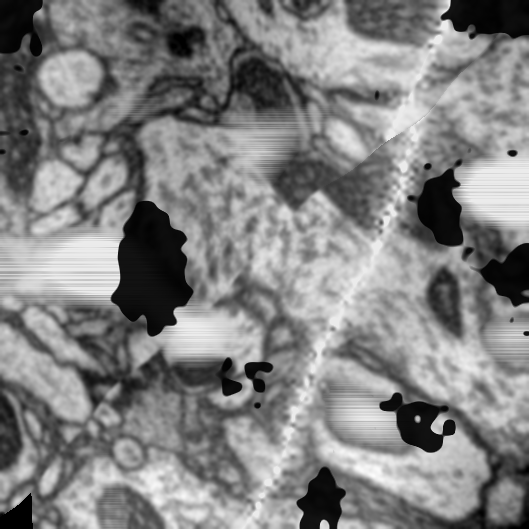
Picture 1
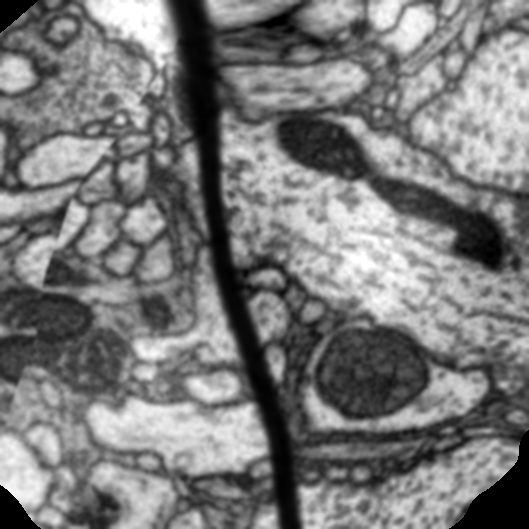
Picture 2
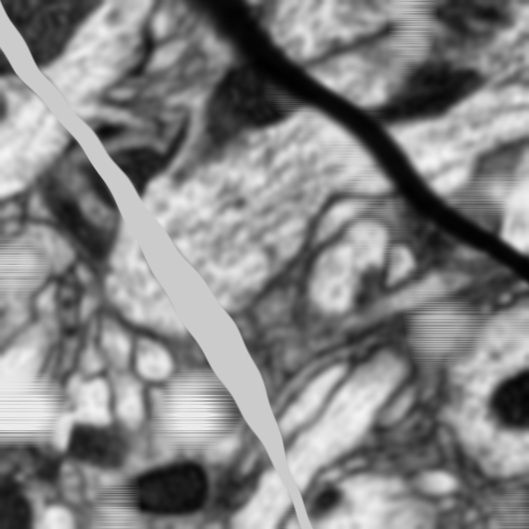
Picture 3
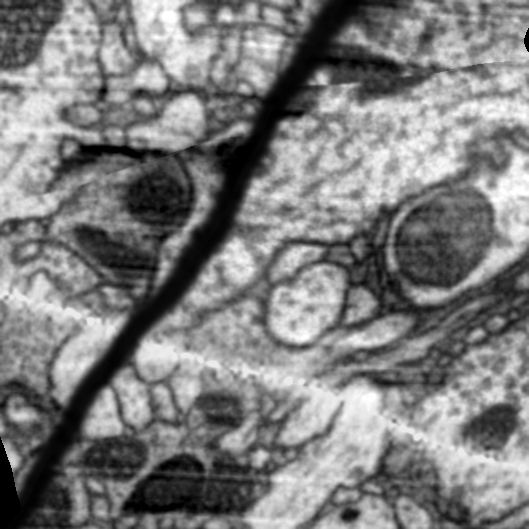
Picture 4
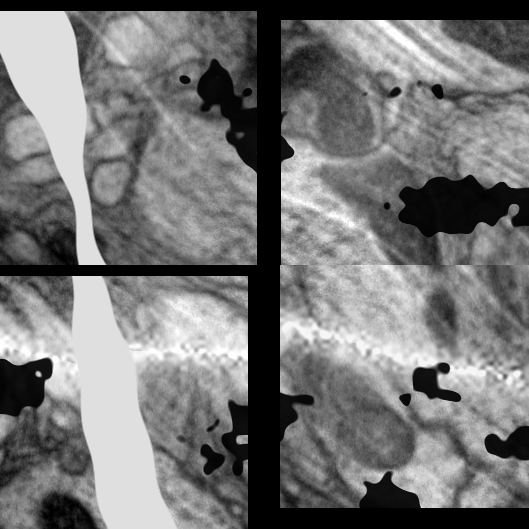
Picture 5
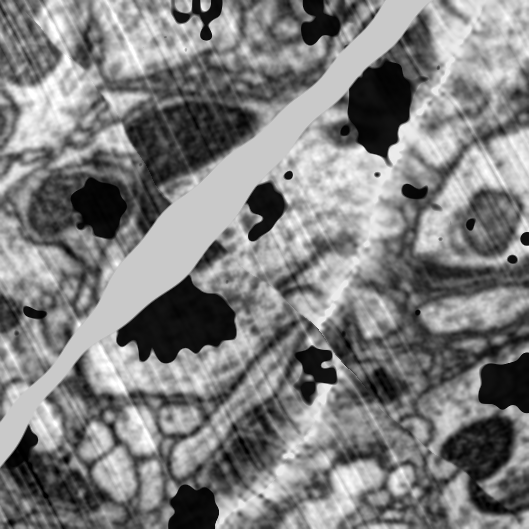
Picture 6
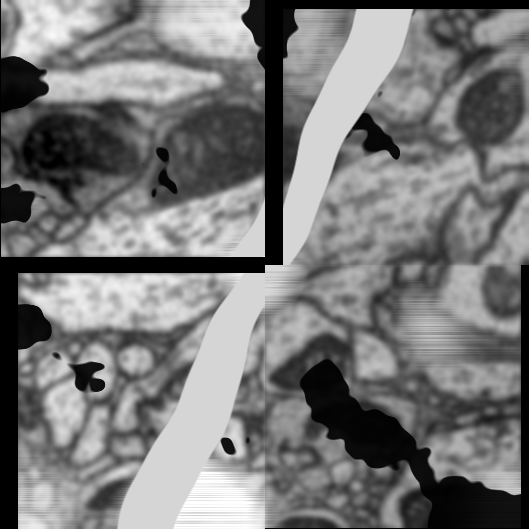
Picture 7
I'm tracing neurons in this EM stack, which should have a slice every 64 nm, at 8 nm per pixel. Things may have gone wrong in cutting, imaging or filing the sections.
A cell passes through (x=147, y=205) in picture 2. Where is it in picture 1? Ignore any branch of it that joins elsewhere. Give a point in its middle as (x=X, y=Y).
(x=116, y=216)

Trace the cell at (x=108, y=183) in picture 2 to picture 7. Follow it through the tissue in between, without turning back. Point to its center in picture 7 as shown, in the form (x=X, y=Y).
(x=57, y=363)

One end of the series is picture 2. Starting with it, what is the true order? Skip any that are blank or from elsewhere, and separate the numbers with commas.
2, 4, 3, 5, 1, 6, 7

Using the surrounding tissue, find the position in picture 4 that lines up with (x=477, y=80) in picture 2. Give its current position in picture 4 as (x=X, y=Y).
(x=305, y=12)

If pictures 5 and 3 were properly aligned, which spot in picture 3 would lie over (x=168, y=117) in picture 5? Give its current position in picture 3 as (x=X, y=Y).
(x=106, y=292)

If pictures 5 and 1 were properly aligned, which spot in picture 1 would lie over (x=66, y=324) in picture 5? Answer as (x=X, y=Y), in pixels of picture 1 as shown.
(x=88, y=352)

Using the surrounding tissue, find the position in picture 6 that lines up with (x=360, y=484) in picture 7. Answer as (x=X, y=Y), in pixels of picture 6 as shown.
(x=421, y=488)

